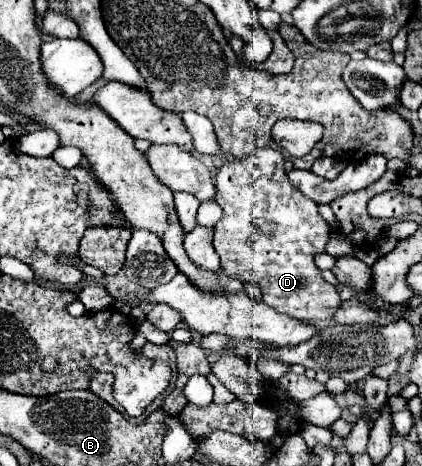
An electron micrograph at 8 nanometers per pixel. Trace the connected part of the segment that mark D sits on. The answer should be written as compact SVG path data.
M262 148L252 156L238 162L224 162L216 176L216 198L224 214L214 226L214 248L220 256L220 266L226 276L238 278L240 282L256 282L262 288L264 302L278 312L286 312L298 320L306 320L316 326L324 326L340 308L340 296L336 288L322 280L320 270L314 264L314 254L324 252L330 238L328 222L318 214L318 204L302 192L298 192L290 180L286 180L284 158L274 148Z

